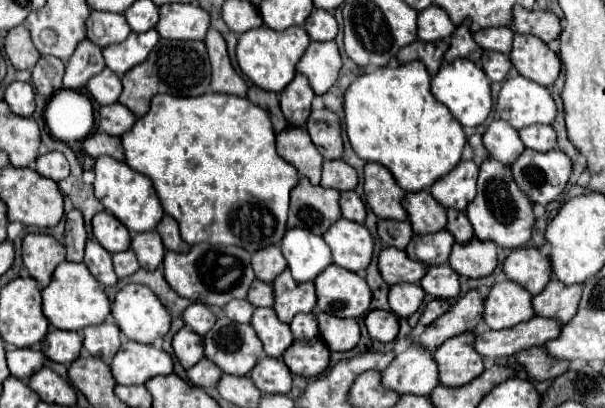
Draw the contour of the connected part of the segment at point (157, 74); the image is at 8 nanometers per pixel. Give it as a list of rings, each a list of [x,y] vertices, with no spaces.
[[[160,39],[148,59],[122,77],[124,91],[120,103],[134,115],[142,117],[150,109],[150,99],[158,93],[170,93],[174,97],[196,97],[210,91],[210,61],[204,41],[170,41]]]

